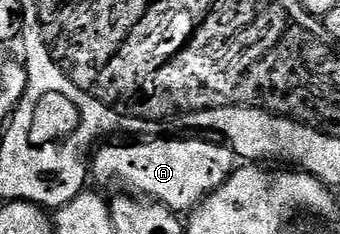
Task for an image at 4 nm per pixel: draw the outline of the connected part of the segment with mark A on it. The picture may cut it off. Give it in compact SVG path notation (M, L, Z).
M148 138L143 142L132 142L136 144L120 144L117 148L104 148L100 153L95 153L94 159L90 164L90 172L100 184L112 184L117 180L121 184L121 189L127 190L132 194L139 194L141 197L147 198L157 204L165 204L168 208L172 209L173 212L177 214L188 214L191 213L193 208L196 208L203 200L210 195L214 190L218 190L218 186L222 186L228 180L228 177L232 175L234 171L234 153L231 147L225 146L223 143L211 144L208 140L180 140L184 138Z

